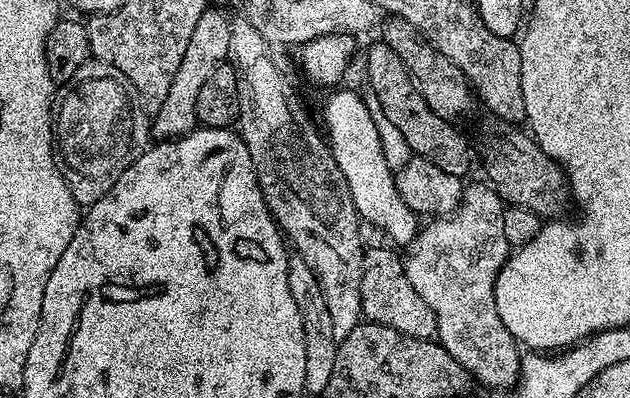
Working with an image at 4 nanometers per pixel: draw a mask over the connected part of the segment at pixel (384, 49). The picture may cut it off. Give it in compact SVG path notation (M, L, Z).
M375 42L367 50L366 80L374 91L373 103L377 111L382 112L384 118L388 118L392 126L396 126L396 130L400 130L414 156L423 156L447 174L465 177L465 172L470 168L470 148L466 145L465 138L454 129L457 127L451 121L432 114L428 102L424 102L424 98L416 90L404 62L400 62L400 57L387 44Z

